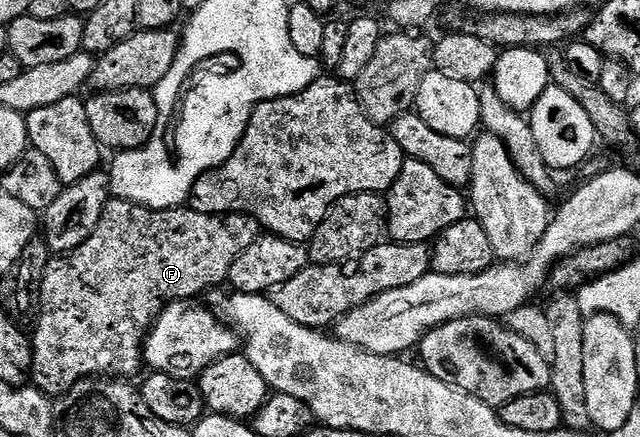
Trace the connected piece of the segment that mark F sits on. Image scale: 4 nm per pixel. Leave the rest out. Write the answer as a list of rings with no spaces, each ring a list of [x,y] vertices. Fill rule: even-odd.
[[[110,198],[108,205],[103,209],[103,217],[99,217],[99,225],[95,225],[91,237],[87,237],[87,241],[83,241],[83,245],[79,245],[73,251],[58,254],[45,264],[45,272],[41,274],[39,288],[39,314],[36,316],[35,326],[32,328],[34,331],[31,331],[33,344],[32,386],[45,395],[56,397],[66,394],[80,379],[125,377],[128,376],[125,375],[128,371],[135,370],[137,366],[140,368],[143,359],[139,354],[139,348],[142,346],[149,328],[161,316],[167,304],[170,301],[193,301],[204,296],[210,289],[220,288],[228,280],[231,265],[235,265],[235,257],[239,257],[239,253],[243,249],[247,249],[247,245],[254,243],[262,231],[261,224],[249,215],[208,215],[194,211],[185,205],[173,207],[169,211],[152,211],[150,207],[140,207],[138,203],[128,203],[126,199]]]

